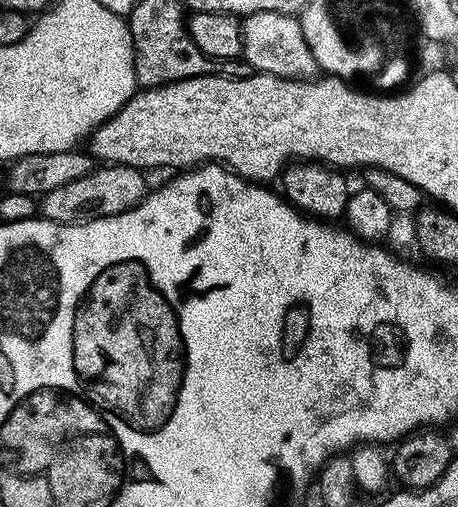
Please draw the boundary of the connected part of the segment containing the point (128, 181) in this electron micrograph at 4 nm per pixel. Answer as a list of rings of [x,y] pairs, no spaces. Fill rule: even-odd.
[[[111,164],[101,165],[94,168],[82,180],[70,180],[70,184],[62,184],[62,188],[54,188],[49,194],[43,195],[38,202],[38,210],[43,217],[58,224],[70,224],[75,226],[78,222],[89,222],[95,218],[105,218],[126,212],[134,208],[144,199],[146,187],[144,187],[145,171],[136,170],[133,166],[113,166]]]

